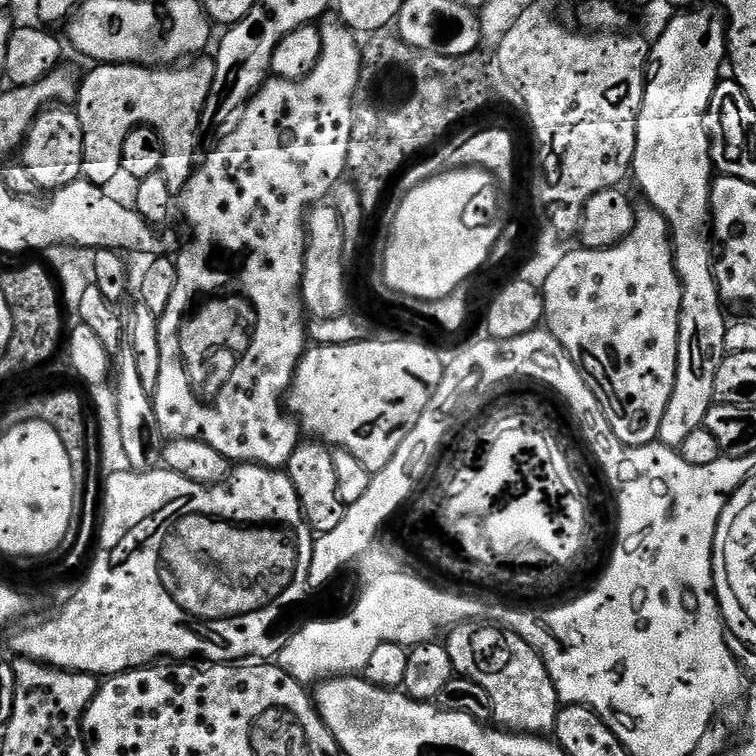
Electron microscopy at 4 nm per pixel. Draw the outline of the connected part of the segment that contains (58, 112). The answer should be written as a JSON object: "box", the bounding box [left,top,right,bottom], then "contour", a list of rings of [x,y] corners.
{"box":[22,106,84,190],"contour":[[[49,106],[36,117],[32,128],[28,131],[28,137],[22,145],[22,163],[26,170],[30,170],[30,178],[34,178],[37,189],[55,190],[66,186],[70,182],[81,179],[84,171],[84,135],[82,134],[82,122],[78,114],[68,106]]]}

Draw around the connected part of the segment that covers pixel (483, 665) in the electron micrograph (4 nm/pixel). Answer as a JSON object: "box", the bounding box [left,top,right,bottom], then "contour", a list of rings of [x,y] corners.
{"box":[446,622,562,736],"contour":[[[465,622],[447,633],[446,647],[453,669],[467,680],[478,682],[492,699],[492,720],[501,729],[530,736],[544,736],[556,726],[556,713],[562,705],[554,690],[554,682],[544,665],[544,659],[516,632],[505,631],[492,622]]]}

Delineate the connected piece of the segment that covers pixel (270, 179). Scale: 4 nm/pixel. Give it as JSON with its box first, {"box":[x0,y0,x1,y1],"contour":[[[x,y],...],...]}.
{"box":[152,18,362,470],"contour":[[[328,18],[319,25],[320,33],[322,34],[322,54],[318,58],[318,62],[314,66],[314,70],[310,70],[310,74],[305,76],[302,80],[281,80],[279,78],[269,78],[264,81],[263,86],[256,92],[256,95],[249,100],[248,105],[244,107],[243,112],[240,113],[232,132],[229,136],[224,136],[216,144],[216,149],[209,154],[208,157],[199,161],[198,167],[193,171],[192,177],[186,182],[183,192],[178,196],[178,208],[184,211],[184,216],[188,219],[188,224],[192,227],[192,237],[187,237],[186,243],[181,247],[180,251],[175,253],[174,259],[176,261],[176,269],[178,270],[178,282],[174,282],[174,294],[170,294],[170,302],[166,302],[166,310],[160,317],[158,323],[160,326],[160,365],[158,366],[158,386],[152,393],[152,405],[154,406],[154,414],[156,421],[160,427],[160,432],[166,437],[173,440],[178,439],[194,439],[200,440],[207,446],[213,447],[218,454],[222,454],[229,462],[236,464],[260,464],[263,468],[275,468],[277,470],[283,469],[290,462],[290,454],[294,454],[294,450],[299,444],[302,443],[302,433],[293,417],[286,411],[285,405],[282,401],[288,395],[288,388],[292,384],[292,379],[296,373],[296,368],[300,364],[300,360],[304,357],[306,351],[306,309],[300,294],[300,283],[304,277],[304,255],[308,249],[308,213],[311,209],[317,207],[321,202],[327,201],[333,195],[335,186],[341,180],[345,179],[348,172],[348,155],[350,154],[350,134],[354,130],[354,112],[357,109],[356,87],[358,82],[362,79],[362,48],[356,40],[358,40],[357,33],[352,29],[345,26],[344,21],[339,18]]]}

